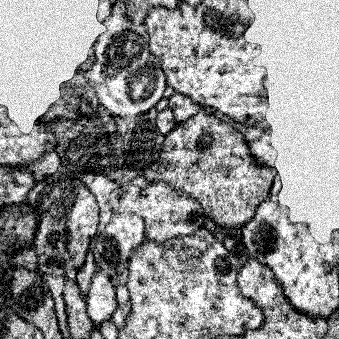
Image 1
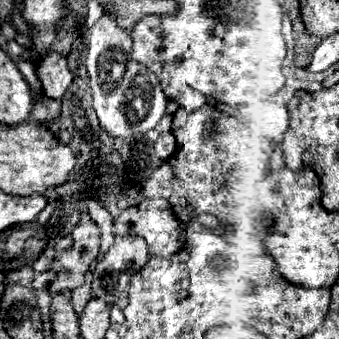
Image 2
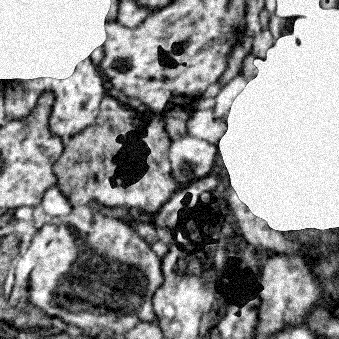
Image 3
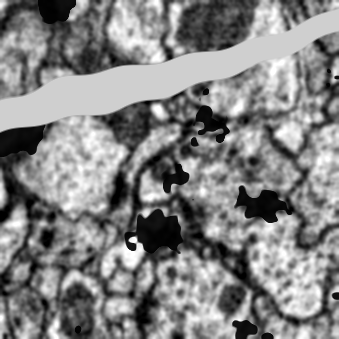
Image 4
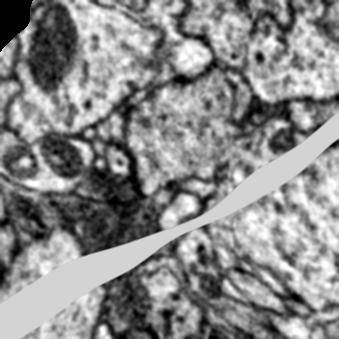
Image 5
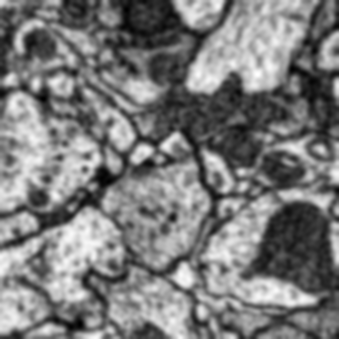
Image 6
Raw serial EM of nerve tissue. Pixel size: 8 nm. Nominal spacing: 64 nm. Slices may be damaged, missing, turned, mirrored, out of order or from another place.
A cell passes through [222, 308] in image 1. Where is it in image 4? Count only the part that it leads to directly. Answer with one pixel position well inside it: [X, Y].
[201, 314]

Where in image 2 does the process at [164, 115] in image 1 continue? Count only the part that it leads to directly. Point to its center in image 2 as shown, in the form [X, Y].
[166, 146]

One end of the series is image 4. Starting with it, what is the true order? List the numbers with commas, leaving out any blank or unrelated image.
4, 3, 6, 5, 2, 1

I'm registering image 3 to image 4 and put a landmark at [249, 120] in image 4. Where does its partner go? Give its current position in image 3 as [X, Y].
[98, 213]

